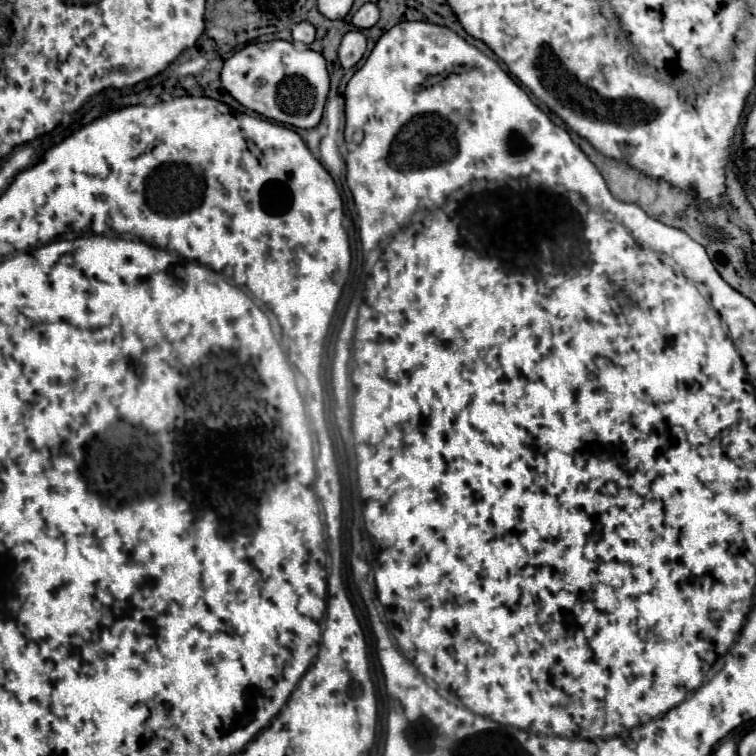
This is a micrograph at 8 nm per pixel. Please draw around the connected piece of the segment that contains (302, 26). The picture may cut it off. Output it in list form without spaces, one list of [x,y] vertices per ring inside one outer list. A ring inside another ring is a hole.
[[[300,22],[300,24],[294,24],[292,28],[292,38],[294,42],[300,42],[300,44],[312,44],[314,42],[314,36],[316,36],[316,30],[312,24],[308,22]]]

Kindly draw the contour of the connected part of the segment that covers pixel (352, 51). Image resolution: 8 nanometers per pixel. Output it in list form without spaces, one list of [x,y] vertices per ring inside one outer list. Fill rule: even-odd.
[[[348,32],[342,38],[338,56],[340,56],[340,64],[342,68],[352,68],[354,64],[358,64],[358,60],[364,56],[366,52],[366,36],[362,32]]]

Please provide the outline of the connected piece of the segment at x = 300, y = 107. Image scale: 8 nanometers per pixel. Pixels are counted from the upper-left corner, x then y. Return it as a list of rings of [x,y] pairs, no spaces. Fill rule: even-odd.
[[[286,40],[248,44],[224,62],[220,80],[244,108],[294,128],[314,128],[320,122],[330,86],[324,56],[314,50],[296,50]]]

